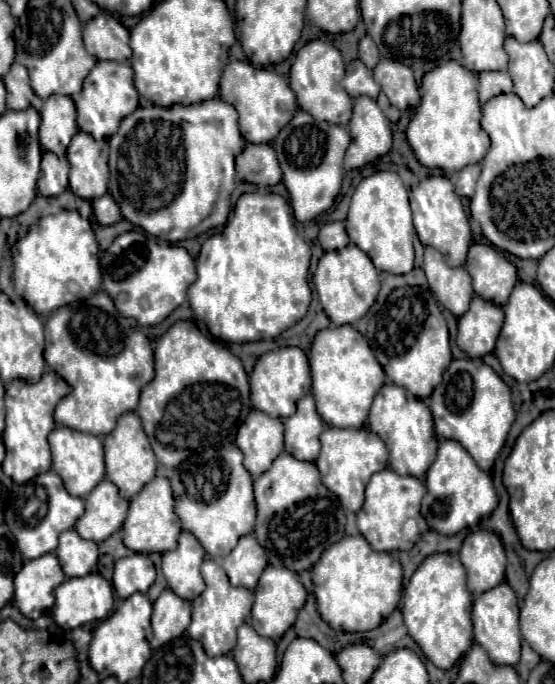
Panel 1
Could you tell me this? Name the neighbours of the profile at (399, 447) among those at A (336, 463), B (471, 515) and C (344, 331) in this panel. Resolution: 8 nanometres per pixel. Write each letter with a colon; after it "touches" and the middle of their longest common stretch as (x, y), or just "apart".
A: touches (383, 442)
B: touches (433, 459)
C: touches (372, 401)

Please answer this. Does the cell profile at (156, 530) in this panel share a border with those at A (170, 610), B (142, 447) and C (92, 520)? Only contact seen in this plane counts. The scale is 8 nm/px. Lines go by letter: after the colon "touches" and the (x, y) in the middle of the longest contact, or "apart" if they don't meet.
A: apart
B: touches (143, 487)
C: touches (125, 515)

